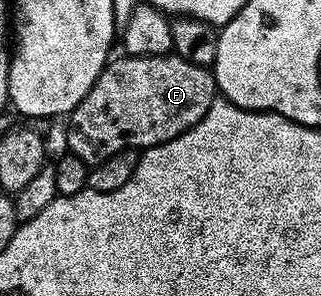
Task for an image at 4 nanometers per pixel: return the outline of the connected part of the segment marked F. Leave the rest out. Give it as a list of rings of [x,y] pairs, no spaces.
[[[120,55],[120,58],[109,60],[104,70],[97,77],[97,81],[80,103],[78,103],[75,110],[70,114],[72,126],[68,129],[68,146],[67,148],[78,159],[82,159],[84,164],[91,167],[102,163],[102,159],[110,159],[110,155],[114,155],[123,149],[134,149],[143,151],[149,149],[152,145],[161,145],[170,139],[180,137],[189,129],[194,127],[194,123],[198,123],[202,119],[202,115],[206,115],[206,111],[210,107],[210,103],[217,100],[218,90],[216,88],[216,78],[211,68],[199,65],[198,63],[186,63],[186,59],[175,55],[167,57],[129,57],[127,55]]]

